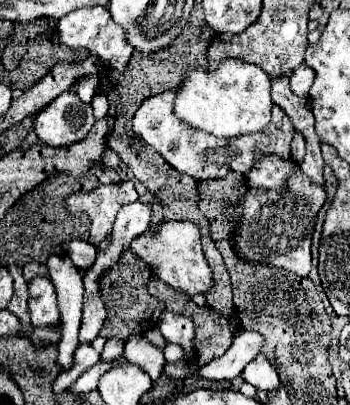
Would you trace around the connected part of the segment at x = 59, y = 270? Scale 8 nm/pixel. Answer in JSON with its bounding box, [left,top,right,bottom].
[47,256,83,370]

